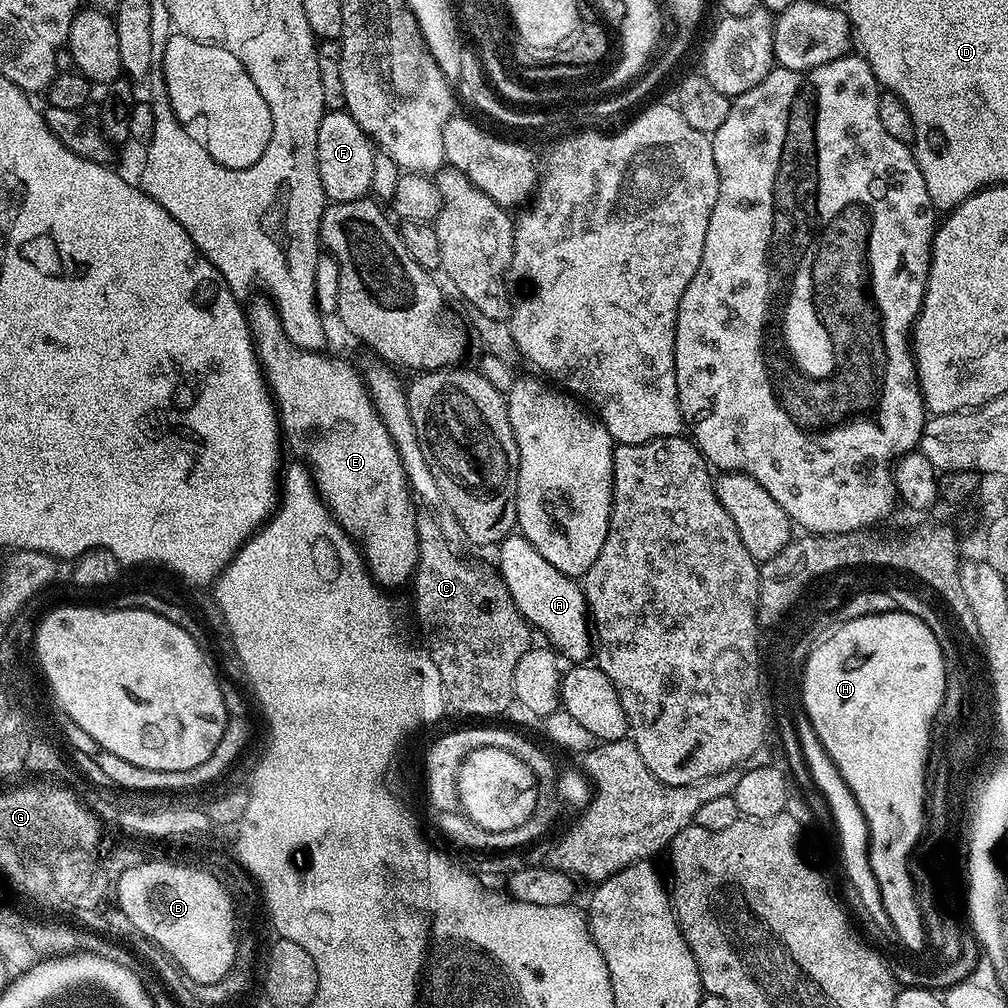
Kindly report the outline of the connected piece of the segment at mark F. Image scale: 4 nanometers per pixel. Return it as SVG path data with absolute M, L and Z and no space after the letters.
M347 110L325 111L322 122L318 126L318 174L322 178L322 190L325 197L331 203L341 204L351 200L362 200L371 193L375 156L372 141L368 139L362 126L358 126L358 122L354 122L354 118Z

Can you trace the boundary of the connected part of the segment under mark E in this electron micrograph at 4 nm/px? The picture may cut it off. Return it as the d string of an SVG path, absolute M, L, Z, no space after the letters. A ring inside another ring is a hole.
M260 294L257 300L249 299L246 304L248 330L260 358L260 367L268 382L268 390L276 406L280 422L283 443L293 452L297 461L303 462L312 473L312 482L316 492L323 500L332 517L340 523L340 529L350 537L360 549L368 572L373 580L385 590L393 590L416 575L418 554L417 501L408 484L402 458L390 438L390 430L382 422L372 395L362 372L359 372L348 360L339 360L336 356L324 356L323 351L311 352L294 346L288 340L280 317L276 315L276 306L267 295Z

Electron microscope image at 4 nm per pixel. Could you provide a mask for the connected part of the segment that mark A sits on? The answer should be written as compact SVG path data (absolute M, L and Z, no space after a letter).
M509 534L500 541L500 569L498 575L504 581L514 606L537 633L544 632L549 645L568 662L584 662L594 648L594 636L590 631L588 603L584 601L584 589L573 577L554 570L525 536Z

